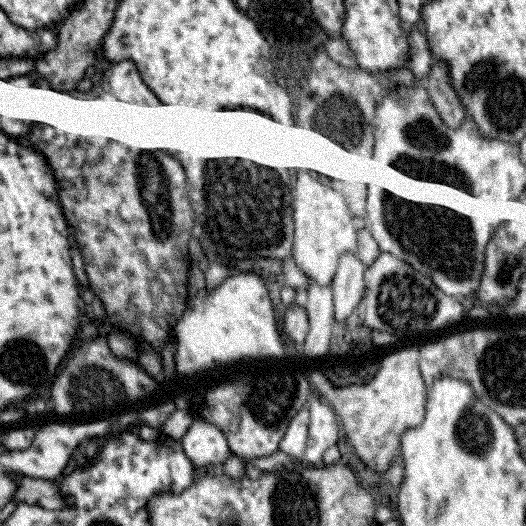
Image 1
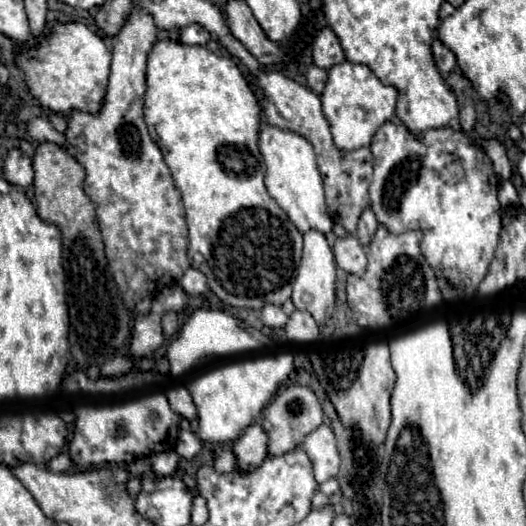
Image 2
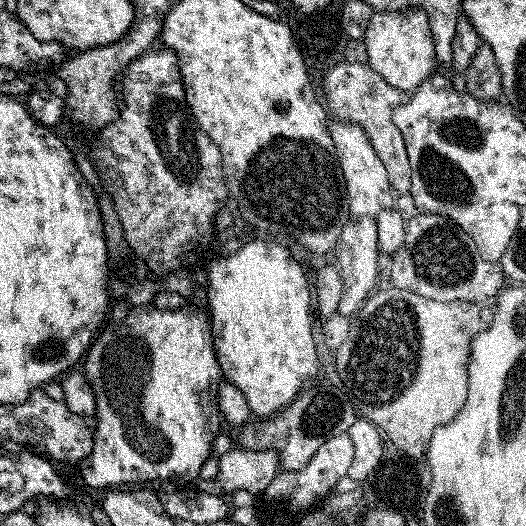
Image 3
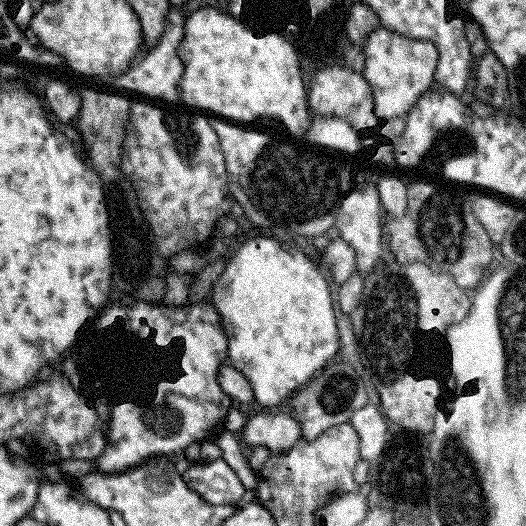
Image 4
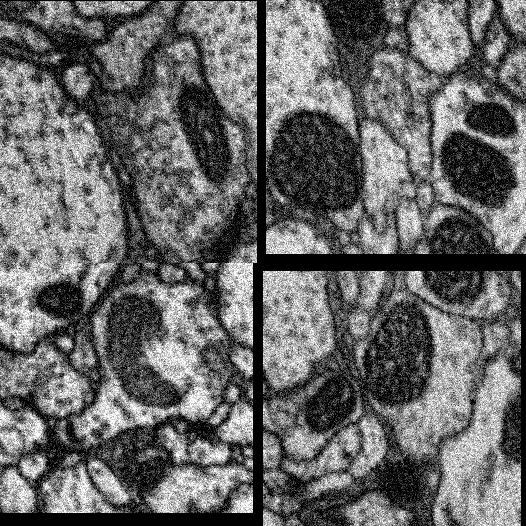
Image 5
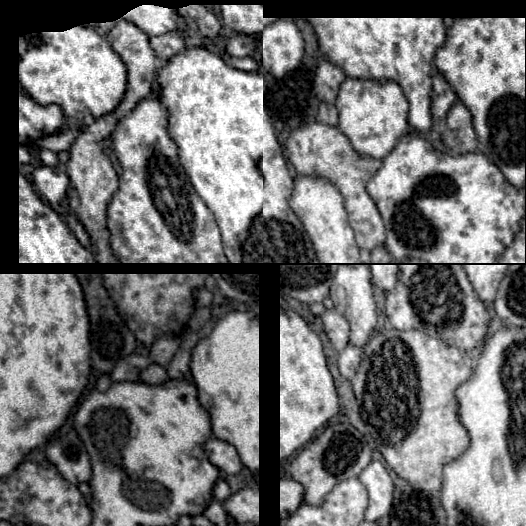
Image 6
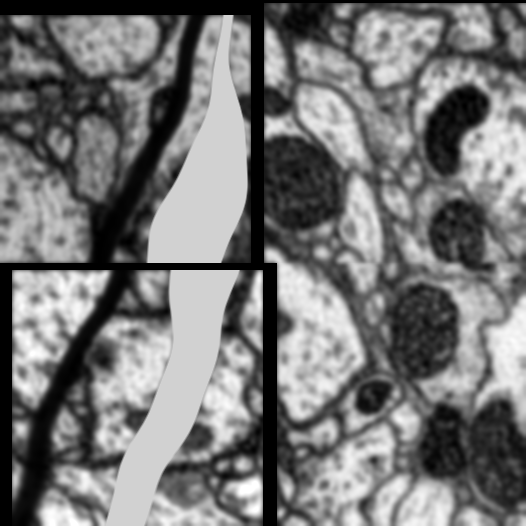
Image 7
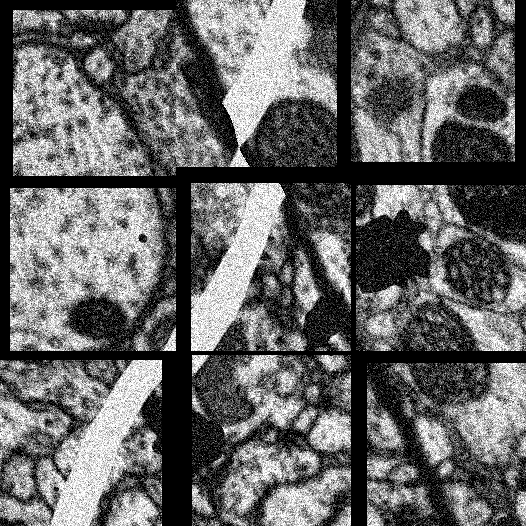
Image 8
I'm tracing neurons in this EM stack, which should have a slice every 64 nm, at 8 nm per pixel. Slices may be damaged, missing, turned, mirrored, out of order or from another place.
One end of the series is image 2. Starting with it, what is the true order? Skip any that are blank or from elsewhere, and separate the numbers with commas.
2, 7, 4, 6, 3, 5, 8, 1

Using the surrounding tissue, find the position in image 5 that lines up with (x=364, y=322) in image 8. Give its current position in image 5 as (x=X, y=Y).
(x=347, y=328)

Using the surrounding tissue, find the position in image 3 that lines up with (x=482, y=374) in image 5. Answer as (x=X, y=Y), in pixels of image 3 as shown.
(x=481, y=356)

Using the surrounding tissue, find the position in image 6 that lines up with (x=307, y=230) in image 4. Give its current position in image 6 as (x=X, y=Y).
(x=302, y=298)

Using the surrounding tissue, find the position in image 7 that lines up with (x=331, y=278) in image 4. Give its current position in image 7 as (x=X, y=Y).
(x=351, y=296)

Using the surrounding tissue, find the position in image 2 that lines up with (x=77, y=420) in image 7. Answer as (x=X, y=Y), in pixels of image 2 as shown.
(x=53, y=427)

